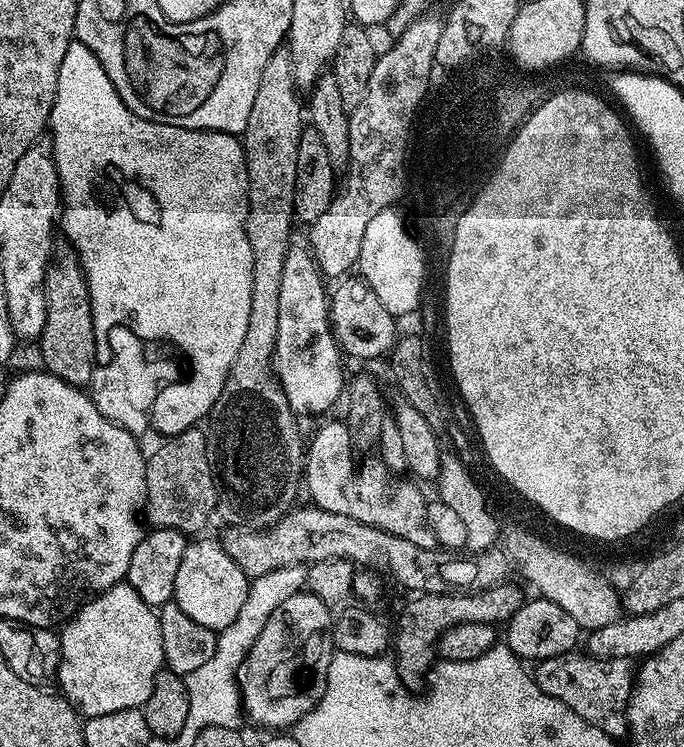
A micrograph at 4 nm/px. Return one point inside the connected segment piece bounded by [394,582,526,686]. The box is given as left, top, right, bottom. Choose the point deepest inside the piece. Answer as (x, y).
(422, 621)

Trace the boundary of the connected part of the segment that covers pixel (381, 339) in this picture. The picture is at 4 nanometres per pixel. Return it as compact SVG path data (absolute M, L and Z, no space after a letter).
M349 275L337 284L340 285L336 289L333 287L330 292L330 323L343 355L353 356L356 360L376 360L387 352L389 355L398 339L397 317L392 316L386 306L382 306L378 294L374 294L374 290L359 275Z

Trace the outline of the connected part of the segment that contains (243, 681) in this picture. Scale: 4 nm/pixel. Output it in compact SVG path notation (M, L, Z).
M293 591L286 602L282 602L282 606L270 614L262 634L258 634L258 642L254 642L236 675L243 711L246 716L248 712L254 723L272 728L268 730L291 729L307 716L324 693L323 683L312 685L312 675L316 672L315 664L323 665L333 651L329 629L334 623L334 616L328 613L331 612L329 605L323 604L315 592L303 591Z

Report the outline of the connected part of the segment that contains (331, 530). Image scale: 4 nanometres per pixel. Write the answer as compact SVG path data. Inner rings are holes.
M315 506L307 507L294 508L279 523L266 531L227 525L222 528L218 543L250 580L273 575L272 572L295 561L300 564L313 564L342 557L360 566L366 566L368 562L376 566L383 565L380 548L384 548L384 540L391 540L394 535L385 532L381 527L368 526L365 521L354 519L352 516L334 514Z

